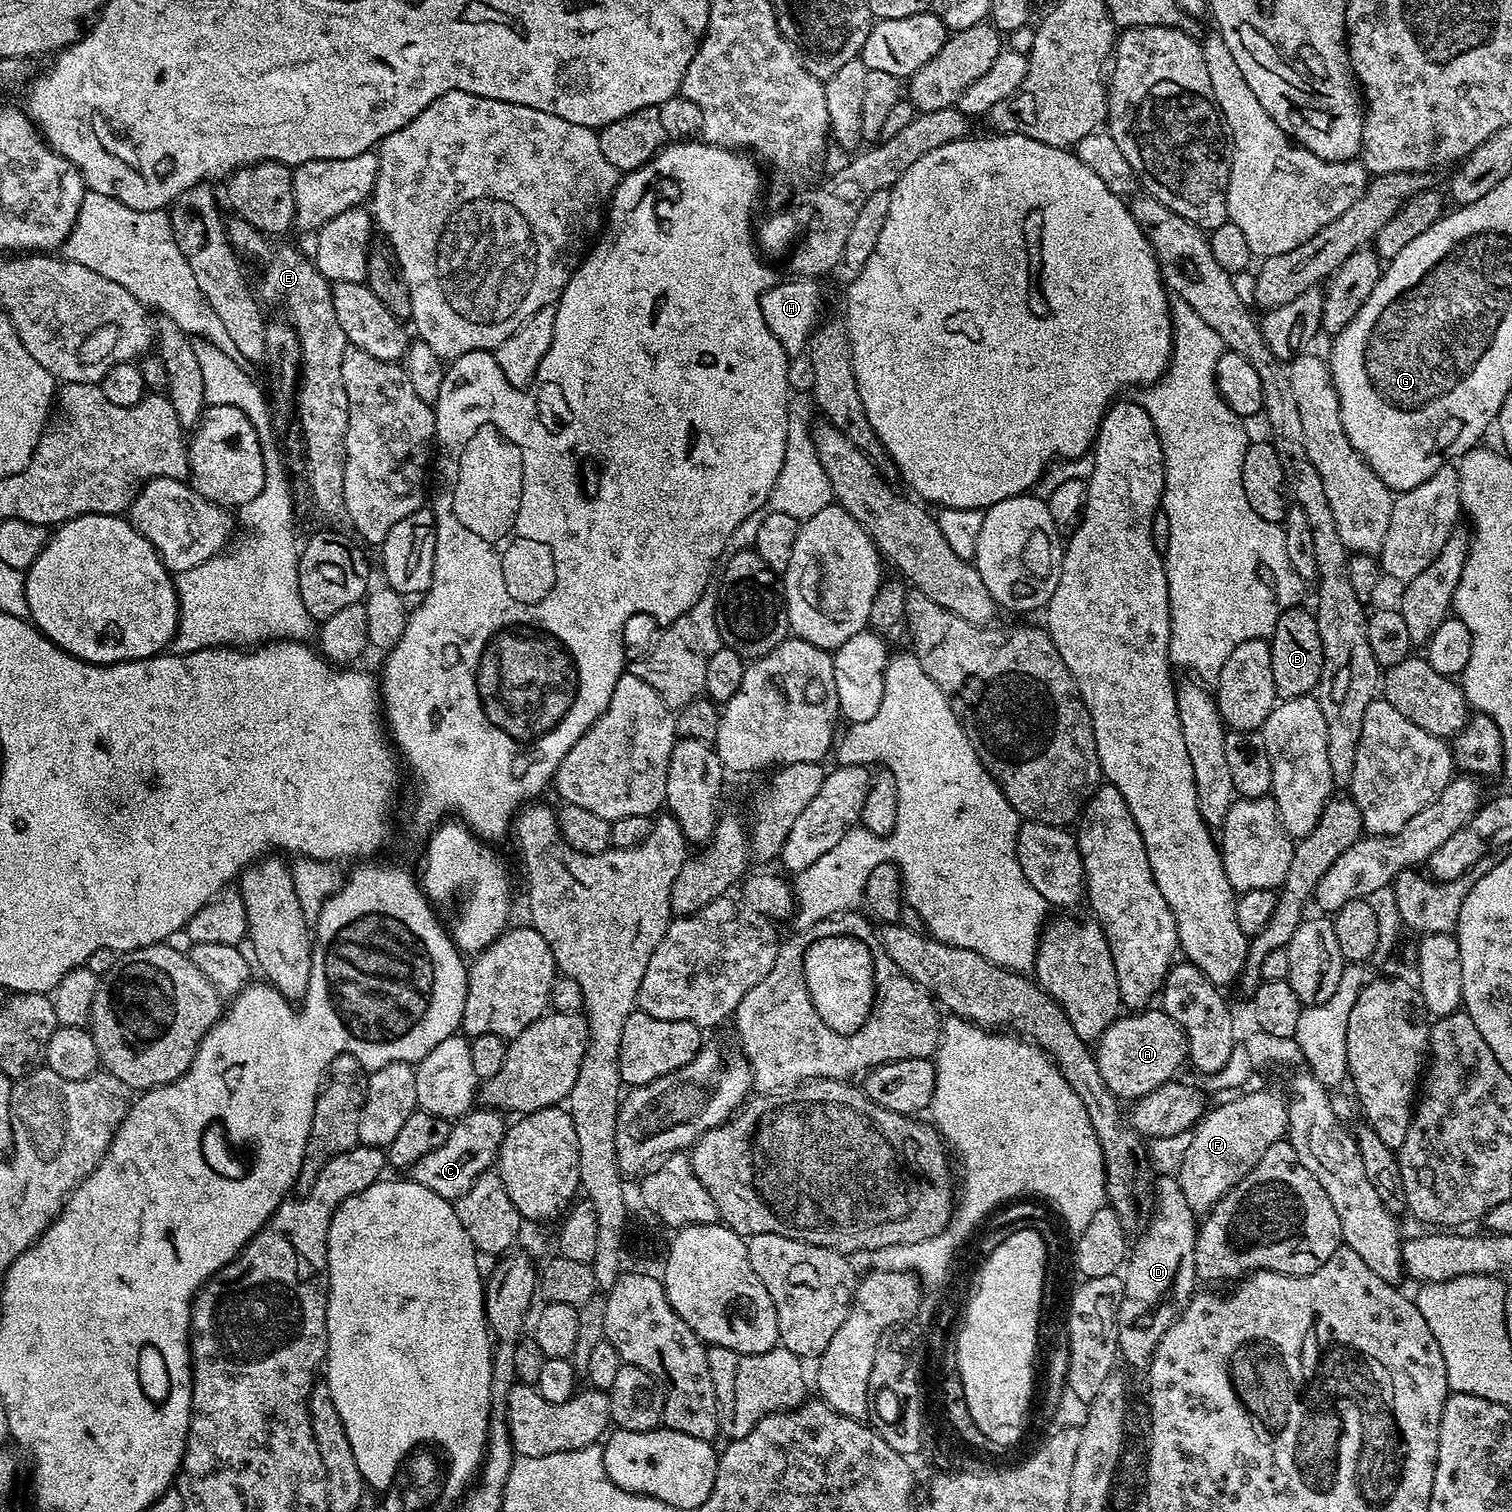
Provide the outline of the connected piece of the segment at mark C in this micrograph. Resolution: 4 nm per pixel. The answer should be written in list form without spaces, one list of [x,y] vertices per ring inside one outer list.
[[[483,1106],[470,1110],[449,1127],[446,1142],[442,1142],[438,1150],[430,1150],[430,1154],[412,1164],[411,1180],[426,1186],[426,1190],[434,1190],[434,1194],[442,1198],[453,1202],[459,1200],[481,1174],[495,1165],[505,1131],[506,1120],[501,1113]]]

